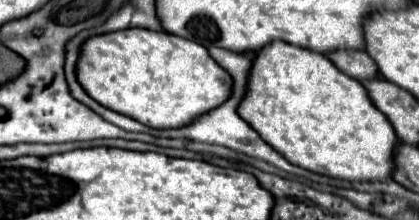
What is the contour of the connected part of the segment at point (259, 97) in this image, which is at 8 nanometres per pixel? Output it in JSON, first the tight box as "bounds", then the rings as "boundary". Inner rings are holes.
{"bounds":[239,41,397,181],"boundary":[[[275,41],[273,45],[267,45],[257,53],[257,59],[253,63],[251,75],[249,75],[249,85],[247,85],[247,95],[241,105],[239,105],[239,115],[269,143],[273,149],[277,149],[287,161],[291,161],[297,167],[303,167],[307,171],[327,175],[333,179],[343,179],[343,181],[383,181],[385,177],[393,177],[393,149],[397,149],[397,133],[393,133],[393,125],[389,125],[389,119],[379,113],[379,109],[369,101],[369,95],[365,87],[357,81],[351,79],[349,75],[341,73],[333,61],[329,61],[321,53],[309,53],[309,49],[297,49],[295,45],[285,45],[283,41]]]}

